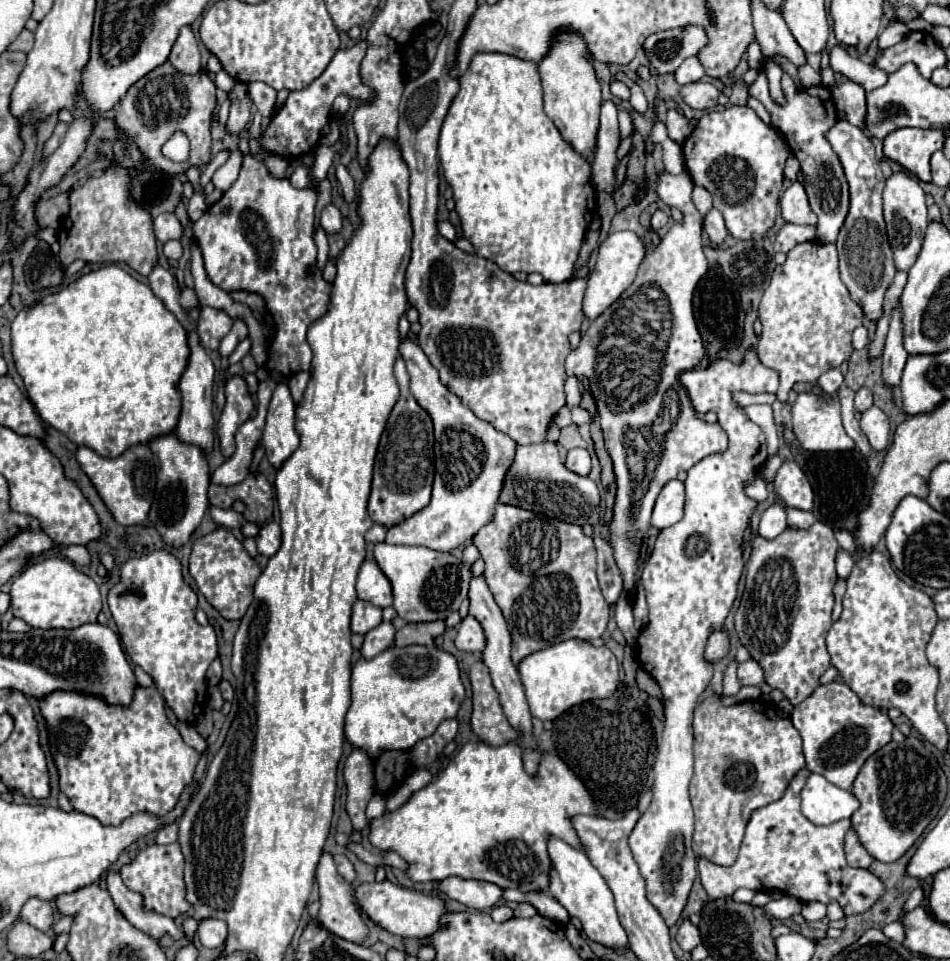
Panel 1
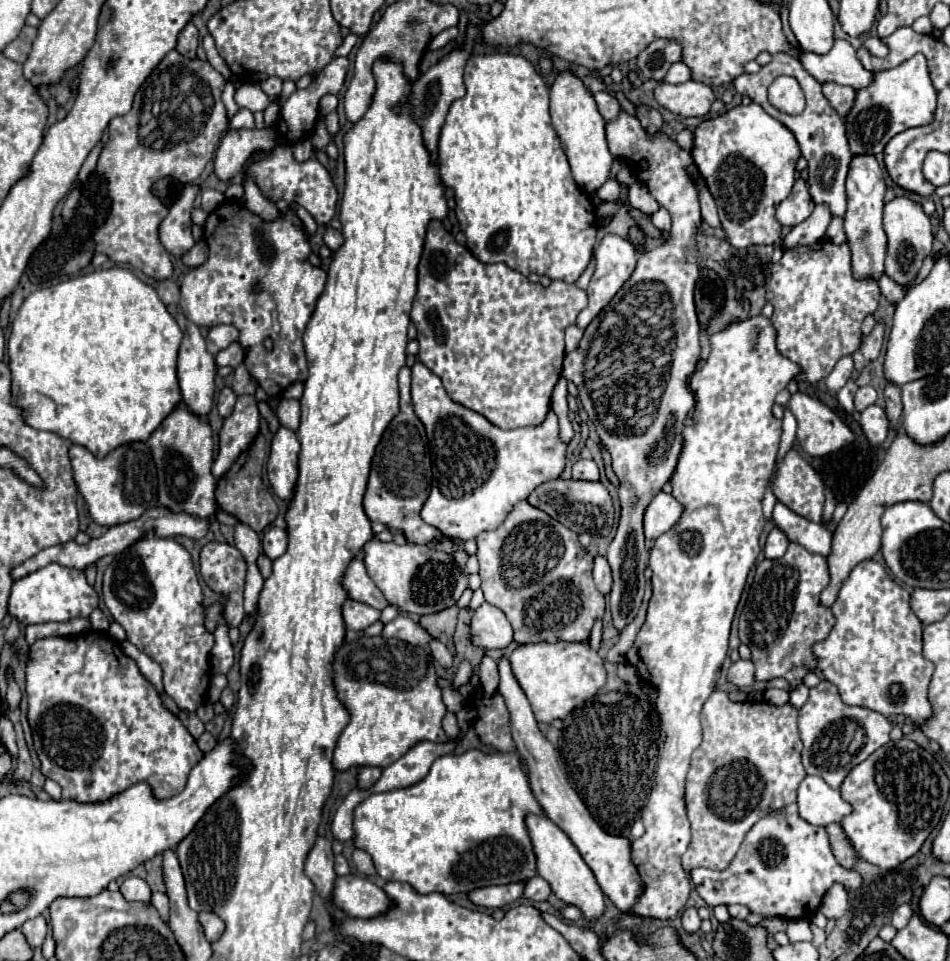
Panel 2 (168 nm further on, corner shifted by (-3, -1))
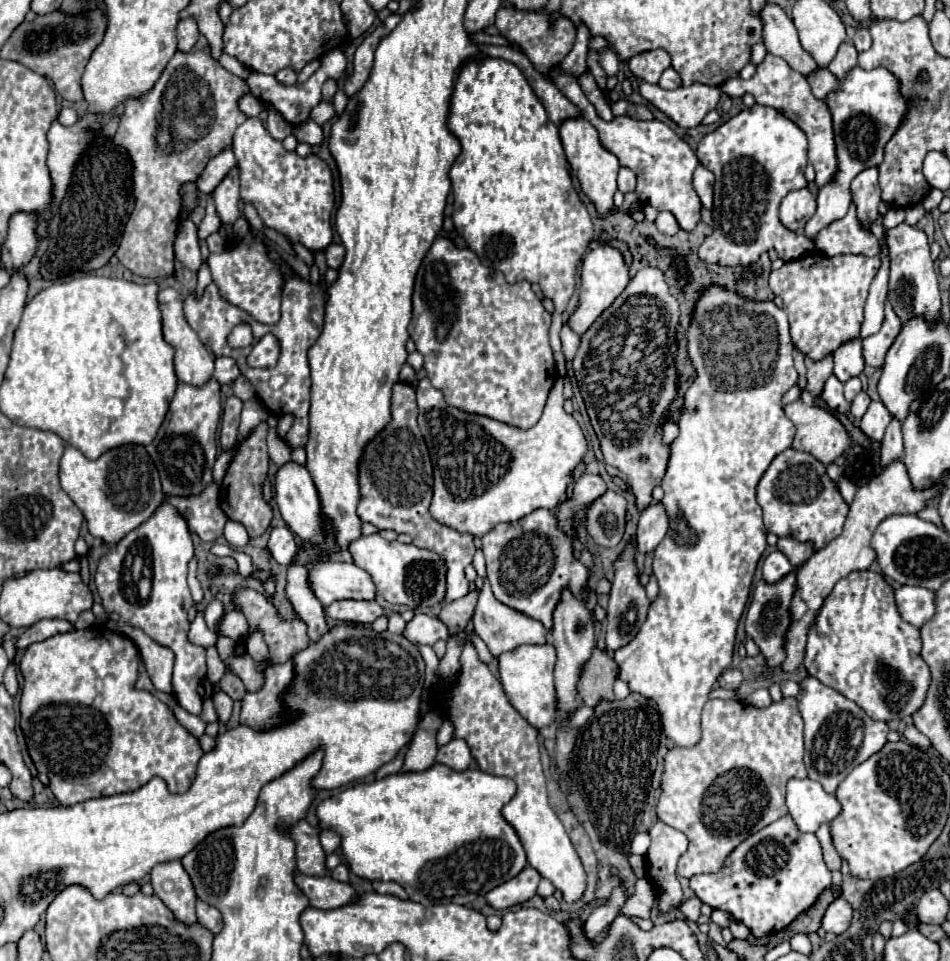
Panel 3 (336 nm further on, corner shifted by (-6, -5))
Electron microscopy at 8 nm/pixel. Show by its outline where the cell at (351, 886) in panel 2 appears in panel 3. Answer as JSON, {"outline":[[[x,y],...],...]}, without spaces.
{"outline":[[[295,872],[295,882],[297,882],[299,890],[309,898],[313,908],[333,910],[333,908],[345,906],[345,904],[353,902],[353,898],[357,898],[355,890],[349,884],[337,882],[329,874],[307,876],[301,872]]]}

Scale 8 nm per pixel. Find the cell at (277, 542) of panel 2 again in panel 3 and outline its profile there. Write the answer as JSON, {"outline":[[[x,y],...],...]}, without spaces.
{"outline":[[[283,526],[283,528],[273,528],[271,538],[269,538],[269,550],[275,562],[279,564],[291,564],[293,556],[297,554],[297,542],[293,532]]]}

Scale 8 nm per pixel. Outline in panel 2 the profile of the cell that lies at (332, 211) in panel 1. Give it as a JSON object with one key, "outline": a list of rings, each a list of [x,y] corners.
{"outline":[[[328,226],[326,232],[324,232],[324,244],[326,244],[332,252],[338,250],[338,248],[342,246],[342,232],[340,232],[340,230],[334,230],[332,226]]]}

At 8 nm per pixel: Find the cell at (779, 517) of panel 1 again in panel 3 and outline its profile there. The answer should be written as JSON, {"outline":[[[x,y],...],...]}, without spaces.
{"outline":[[[779,550],[771,552],[771,554],[765,558],[765,562],[763,562],[763,580],[769,582],[769,584],[779,582],[779,580],[785,578],[785,574],[789,574],[789,572],[793,572],[793,566],[791,566],[791,562],[789,562]]]}

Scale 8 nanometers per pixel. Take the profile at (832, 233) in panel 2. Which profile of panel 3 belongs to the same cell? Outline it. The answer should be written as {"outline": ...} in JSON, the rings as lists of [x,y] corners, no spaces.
{"outline":[[[853,206],[841,220],[825,226],[825,230],[821,230],[813,242],[815,248],[829,258],[839,254],[879,254],[879,240],[869,230],[865,230],[861,222],[857,222],[857,210],[853,210]]]}

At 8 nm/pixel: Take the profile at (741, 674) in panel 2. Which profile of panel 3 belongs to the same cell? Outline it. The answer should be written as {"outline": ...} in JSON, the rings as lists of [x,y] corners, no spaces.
{"outline":[[[729,668],[729,670],[725,670],[721,676],[719,676],[719,686],[721,688],[727,688],[727,690],[735,690],[739,684],[741,684],[741,680],[743,680],[743,674],[741,674],[741,670],[737,670],[737,668]]]}

